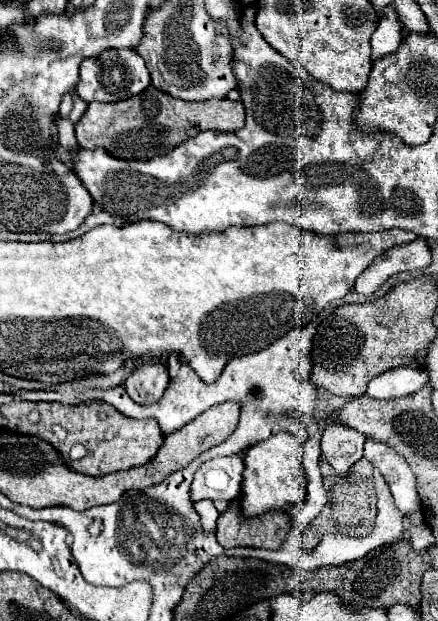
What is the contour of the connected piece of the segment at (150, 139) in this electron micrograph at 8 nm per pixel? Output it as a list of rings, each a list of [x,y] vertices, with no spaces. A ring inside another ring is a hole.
[[[148,86],[142,94],[126,98],[114,104],[88,104],[84,116],[76,122],[76,140],[80,148],[104,148],[114,158],[124,160],[148,160],[164,156],[178,144],[204,130],[234,132],[244,126],[244,104],[232,100],[204,100],[186,102],[172,98],[170,94]]]

